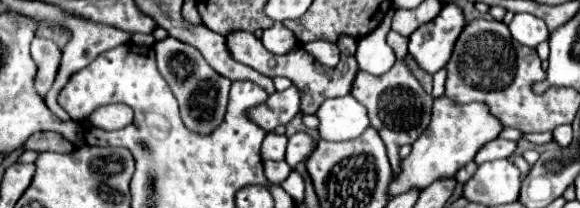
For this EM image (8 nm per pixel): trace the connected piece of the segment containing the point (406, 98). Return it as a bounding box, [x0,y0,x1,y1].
[352,30,432,176]

